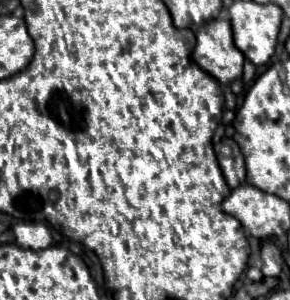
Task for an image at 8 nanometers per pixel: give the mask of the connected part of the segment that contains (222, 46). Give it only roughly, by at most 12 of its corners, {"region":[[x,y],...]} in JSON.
{"region":[[231,23],[199,27],[193,61],[221,85],[241,79],[245,57]]}

